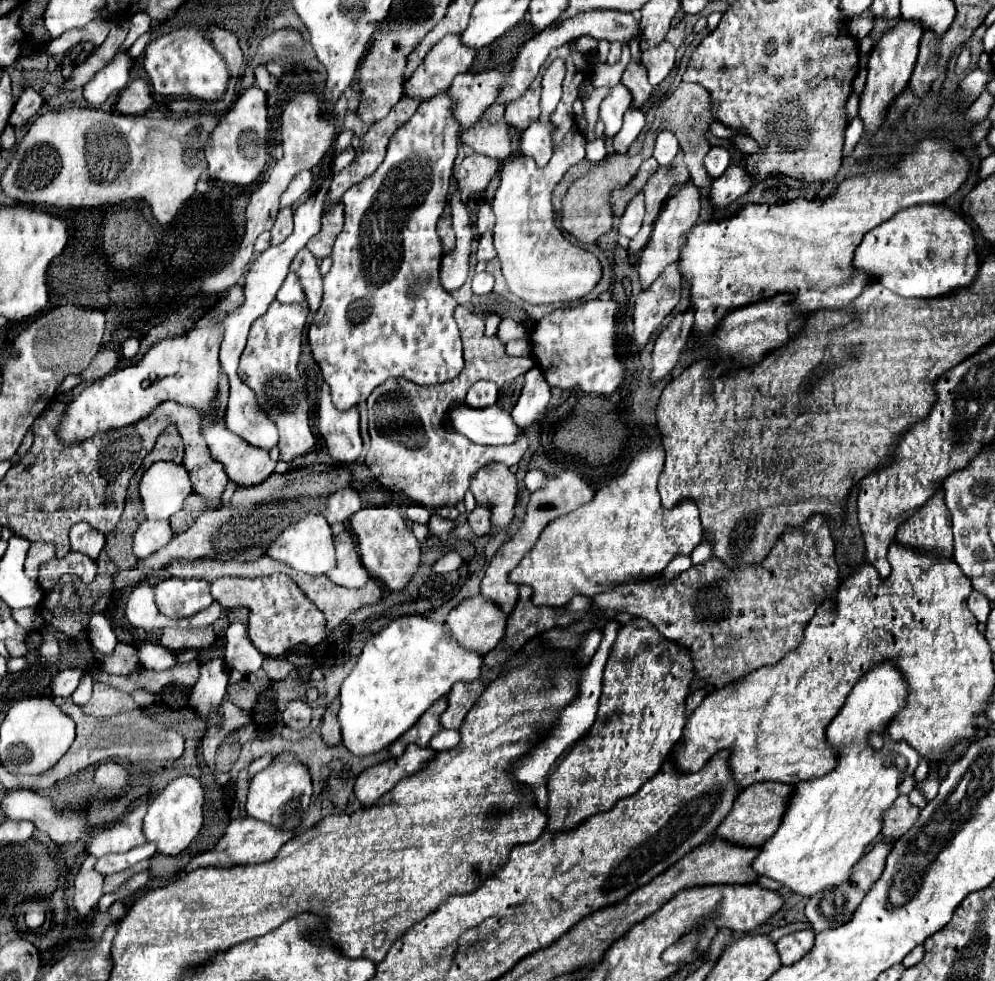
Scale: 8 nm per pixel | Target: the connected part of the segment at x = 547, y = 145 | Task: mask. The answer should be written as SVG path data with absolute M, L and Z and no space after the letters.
M544 117L544 119L538 119L536 123L532 123L532 127L528 127L520 139L522 155L534 159L538 167L544 167L550 161L552 151L554 151L552 141L550 141L550 129L552 129L552 125Z

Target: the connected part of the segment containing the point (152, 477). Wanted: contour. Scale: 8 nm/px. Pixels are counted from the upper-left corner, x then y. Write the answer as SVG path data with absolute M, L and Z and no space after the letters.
M156 461L144 471L138 491L146 519L170 519L182 509L184 499L192 493L192 485L182 465Z

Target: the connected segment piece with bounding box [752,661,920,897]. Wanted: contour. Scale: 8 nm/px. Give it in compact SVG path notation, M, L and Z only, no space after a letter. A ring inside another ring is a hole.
M882 661L882 663L876 663L858 681L860 683L856 683L852 687L852 693L846 697L844 707L826 727L826 741L836 751L836 767L824 777L818 777L812 781L800 781L792 785L792 793L788 797L786 811L782 815L778 831L758 849L758 855L752 863L752 869L758 875L774 879L784 889L788 889L790 895L814 897L818 891L824 891L826 887L834 887L850 879L854 867L860 863L860 859L866 855L866 849L878 837L882 829L884 813L898 797L900 781L912 775L920 761L918 751L914 751L906 741L892 741L888 735L888 723L904 709L906 699L908 699L908 683L900 667L892 661ZM872 733L878 733L884 739L884 747L878 751L870 745ZM896 757L906 757L908 765L904 771L896 767ZM886 759L892 759L892 765L886 767L884 765Z

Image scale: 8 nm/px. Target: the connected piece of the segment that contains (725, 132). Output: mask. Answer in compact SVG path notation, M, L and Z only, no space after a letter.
M714 121L714 123L712 123L712 125L710 125L709 130L713 135L715 135L719 138L731 138L731 137L735 137L739 134L745 136L744 133L730 129L717 121Z

